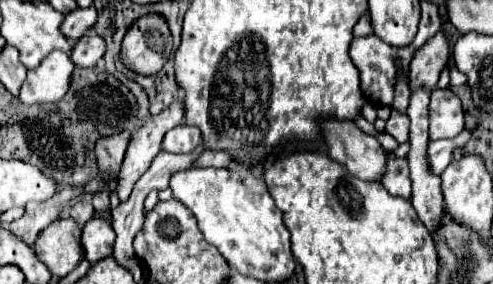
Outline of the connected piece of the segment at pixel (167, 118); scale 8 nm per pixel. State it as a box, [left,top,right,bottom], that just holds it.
[115,100,185,203]

